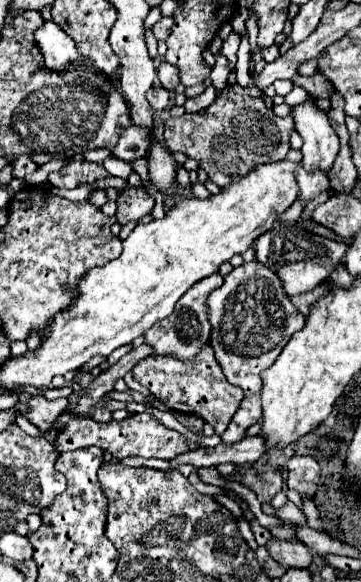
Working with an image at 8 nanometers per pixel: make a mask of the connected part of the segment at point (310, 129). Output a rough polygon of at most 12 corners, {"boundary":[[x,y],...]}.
{"boundary":[[313,101],[293,107],[303,165],[327,173],[339,139]]}

